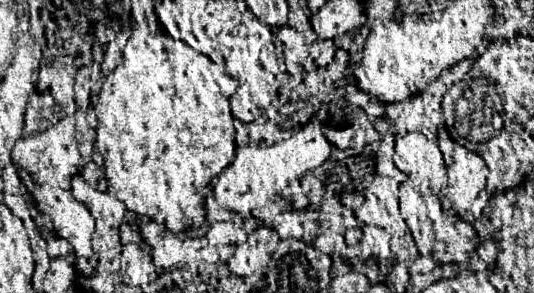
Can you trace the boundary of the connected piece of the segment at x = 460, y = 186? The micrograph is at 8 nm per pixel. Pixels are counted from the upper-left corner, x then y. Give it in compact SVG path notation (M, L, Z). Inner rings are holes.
M442 125L438 127L436 143L442 149L448 169L448 187L450 187L448 199L454 203L458 211L464 211L484 189L488 165L478 153L466 149L460 143L454 143L446 135Z

